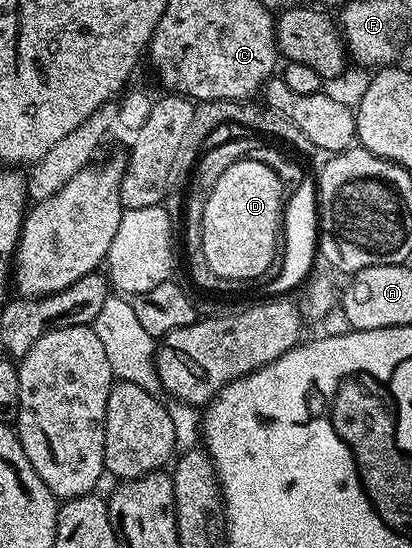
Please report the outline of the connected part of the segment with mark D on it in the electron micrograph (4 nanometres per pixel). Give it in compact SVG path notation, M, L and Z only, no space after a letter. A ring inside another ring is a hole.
M244 158L230 164L218 177L202 214L202 252L214 274L231 281L256 279L267 273L268 266L278 259L285 200L284 183L262 161Z

